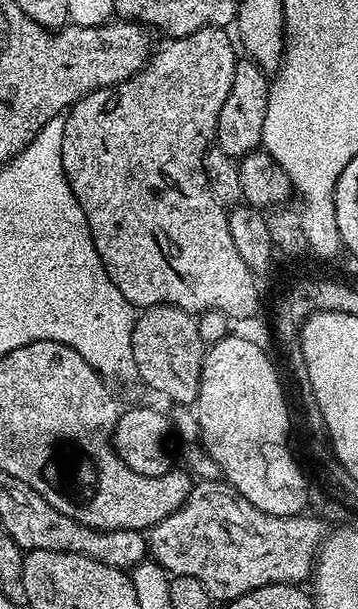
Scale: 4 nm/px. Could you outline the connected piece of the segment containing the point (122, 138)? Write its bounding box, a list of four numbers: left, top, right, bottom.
[62,26,258,316]

